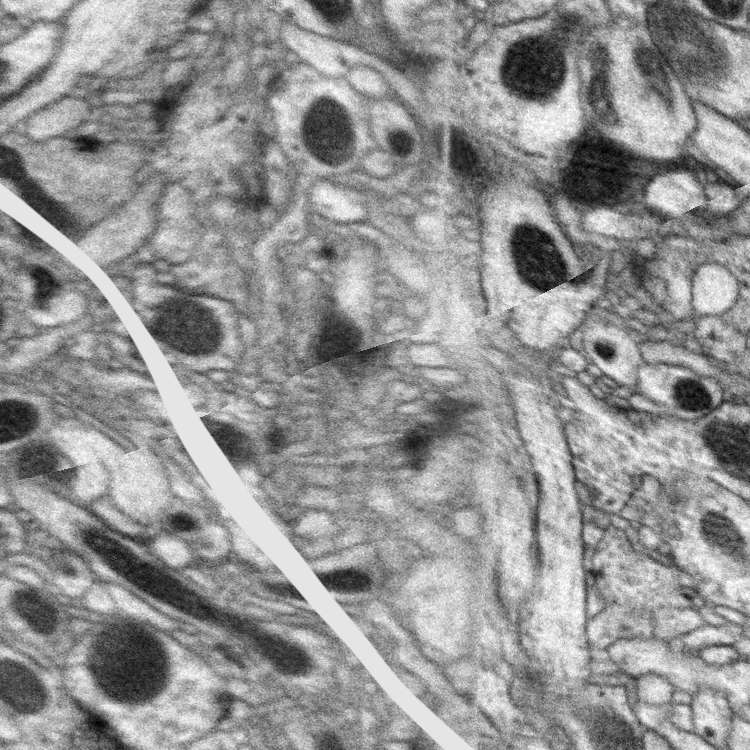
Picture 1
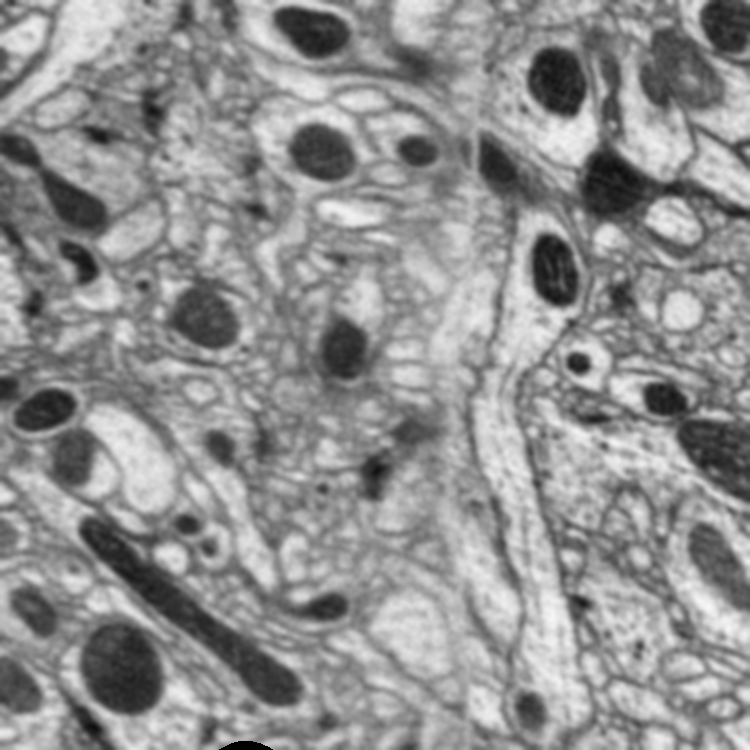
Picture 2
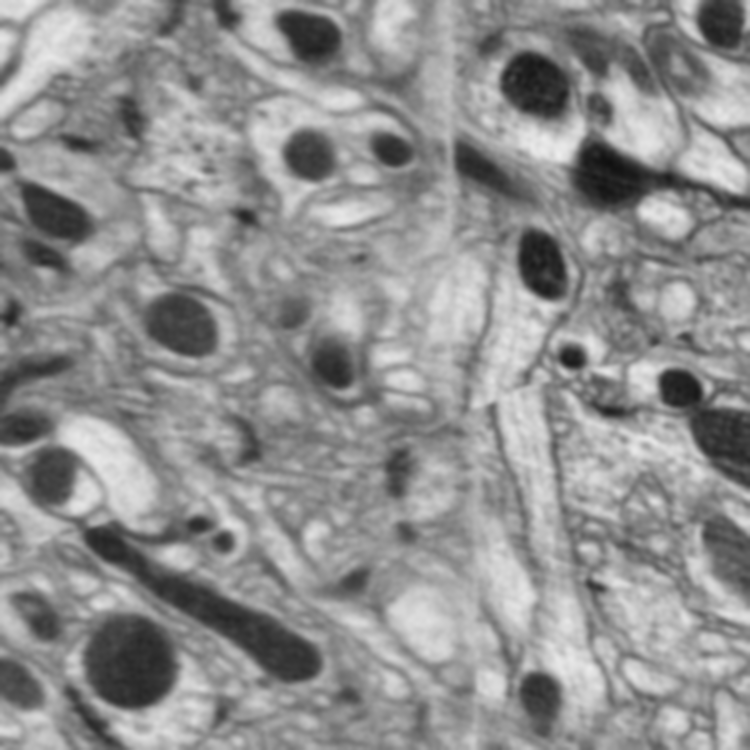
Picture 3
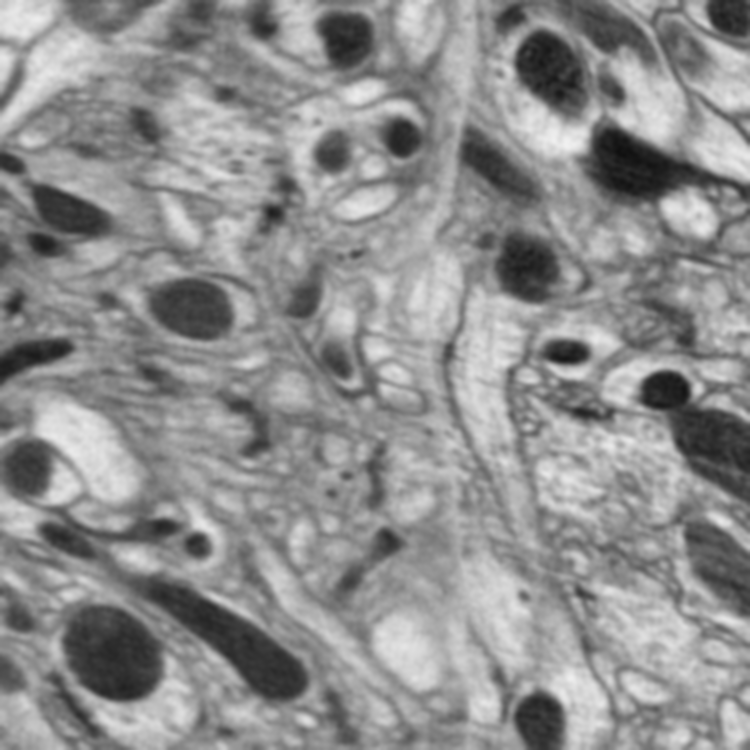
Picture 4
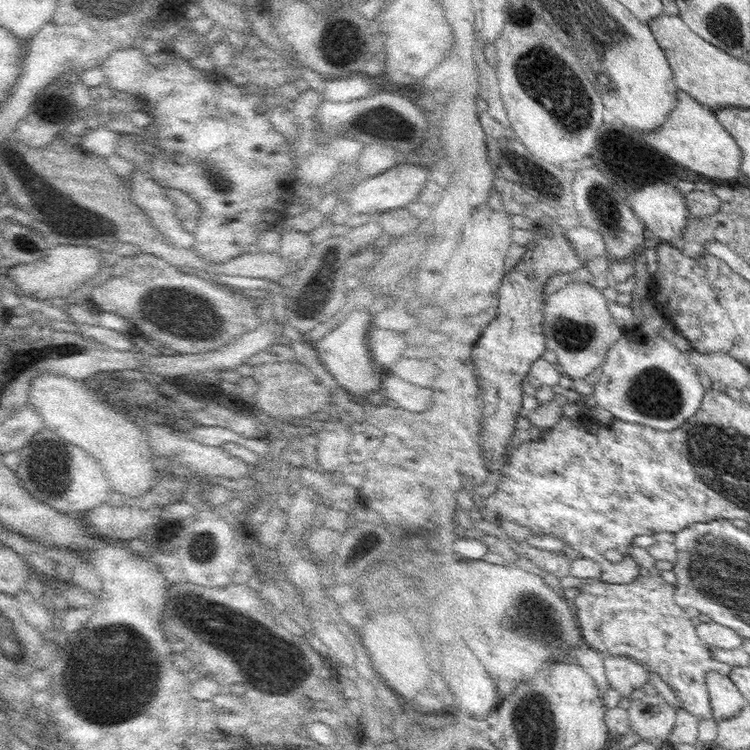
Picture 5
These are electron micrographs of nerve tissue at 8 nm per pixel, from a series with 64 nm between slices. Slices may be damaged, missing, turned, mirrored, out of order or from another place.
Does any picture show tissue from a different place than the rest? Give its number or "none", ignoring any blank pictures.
none

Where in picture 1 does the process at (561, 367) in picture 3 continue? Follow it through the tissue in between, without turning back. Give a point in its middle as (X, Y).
(614, 353)

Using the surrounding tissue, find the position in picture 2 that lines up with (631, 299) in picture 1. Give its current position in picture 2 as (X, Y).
(606, 317)

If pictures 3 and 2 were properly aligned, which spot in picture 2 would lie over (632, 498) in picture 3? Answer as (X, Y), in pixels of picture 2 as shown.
(615, 507)

